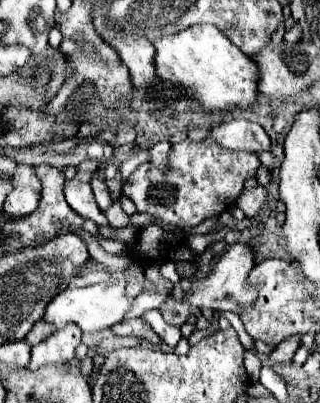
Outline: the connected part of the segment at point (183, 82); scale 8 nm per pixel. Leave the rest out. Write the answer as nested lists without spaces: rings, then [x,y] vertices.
[[[199,24],[181,30],[175,36],[153,40],[157,50],[155,68],[157,76],[185,88],[205,112],[223,112],[231,108],[249,108],[257,100],[259,66],[253,58],[245,56],[219,28]]]

